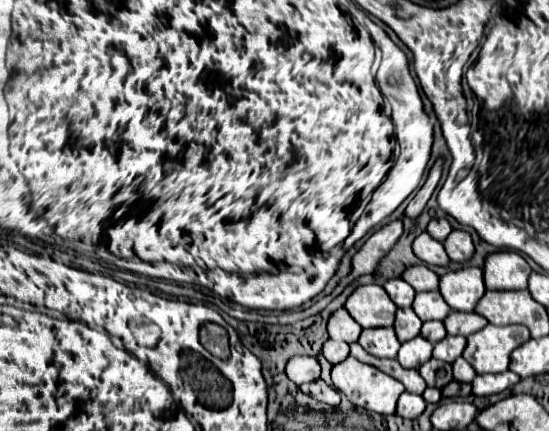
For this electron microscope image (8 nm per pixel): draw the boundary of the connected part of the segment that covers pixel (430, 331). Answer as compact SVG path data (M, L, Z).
M423 322L423 328L421 328L421 336L427 338L429 342L439 342L445 338L445 326L443 322Z

